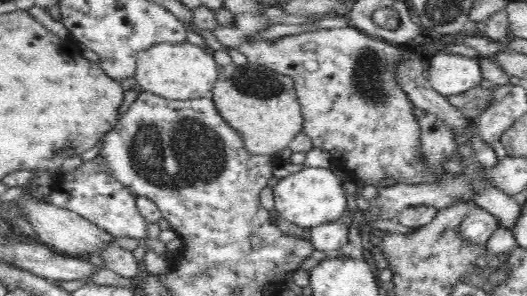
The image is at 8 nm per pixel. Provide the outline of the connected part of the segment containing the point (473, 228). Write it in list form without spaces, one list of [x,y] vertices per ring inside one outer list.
[[[470,205],[467,216],[459,224],[459,233],[463,240],[473,245],[485,244],[500,226],[498,218],[477,205]]]

